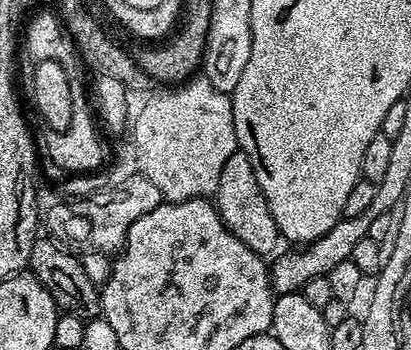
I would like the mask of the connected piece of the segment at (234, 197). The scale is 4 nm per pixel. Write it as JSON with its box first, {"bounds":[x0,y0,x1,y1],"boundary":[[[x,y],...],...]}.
{"bounds":[216,148,280,256],"boundary":[[[240,148],[220,168],[220,184],[216,195],[218,215],[224,220],[224,224],[252,252],[263,256],[275,253],[280,235],[276,228],[276,220],[272,220],[272,208],[268,208],[268,200],[264,200],[264,192],[260,192],[260,180],[256,180],[256,172],[252,168],[252,160]]]}

